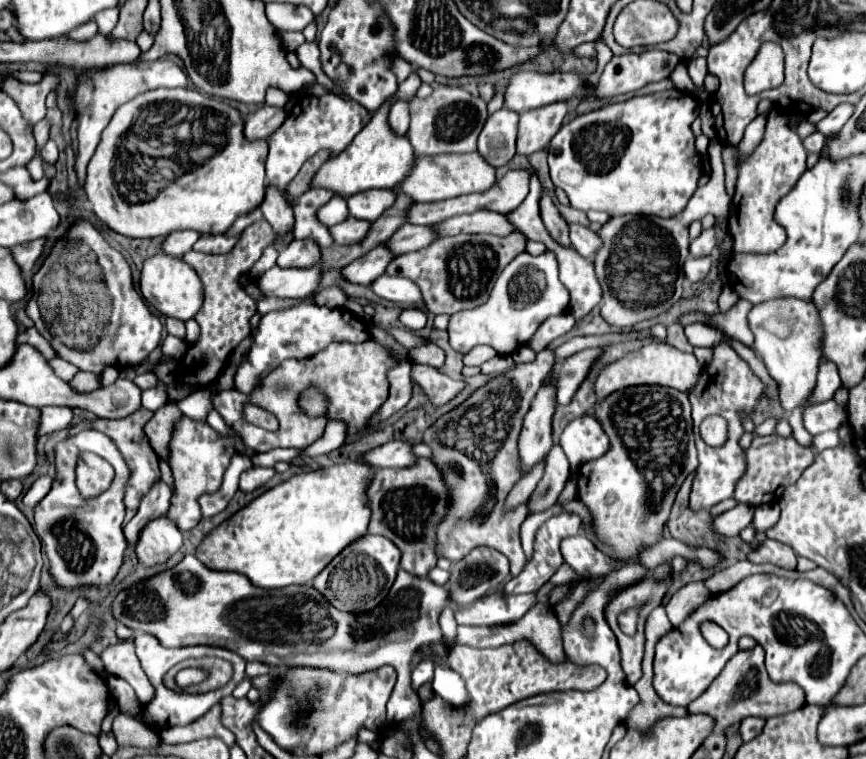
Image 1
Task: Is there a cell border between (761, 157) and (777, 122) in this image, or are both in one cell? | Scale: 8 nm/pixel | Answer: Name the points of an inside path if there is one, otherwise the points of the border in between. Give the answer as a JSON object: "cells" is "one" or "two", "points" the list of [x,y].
{"cells":"one","points":[[769,140]]}

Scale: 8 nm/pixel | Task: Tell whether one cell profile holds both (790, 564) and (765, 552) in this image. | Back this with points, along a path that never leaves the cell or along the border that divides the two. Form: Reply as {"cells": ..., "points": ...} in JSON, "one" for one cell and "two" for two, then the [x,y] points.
{"cells":"one","points":[[776,556]]}

